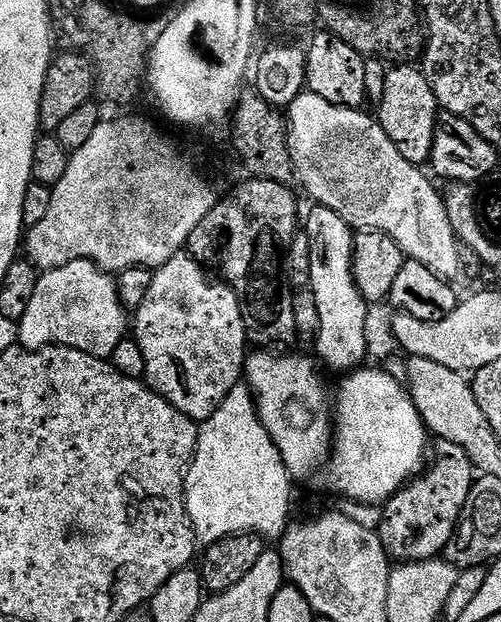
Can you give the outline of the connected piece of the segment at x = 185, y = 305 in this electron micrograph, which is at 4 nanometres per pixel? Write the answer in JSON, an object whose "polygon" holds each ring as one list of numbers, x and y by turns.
{"polygon":[[190,252,173,255,169,263,154,270,145,303,133,313,133,339,145,355,146,384,196,423,207,421,225,403,225,395,240,384,249,356,249,338,237,295,226,283,214,285,202,268,206,269]]}

